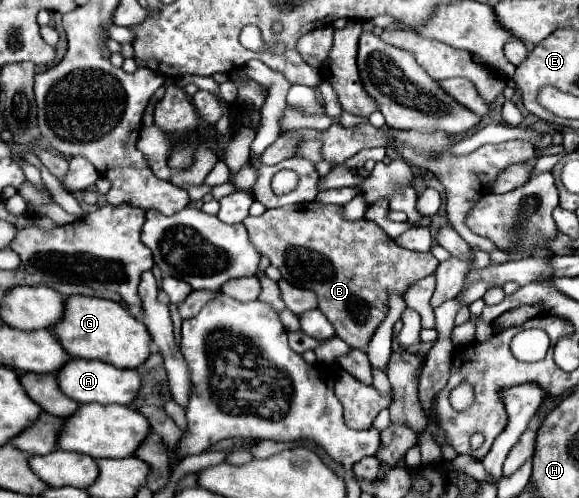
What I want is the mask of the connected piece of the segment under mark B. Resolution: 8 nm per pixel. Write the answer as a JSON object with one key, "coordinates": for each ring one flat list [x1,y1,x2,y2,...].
{"coordinates":[[321,202,291,204,291,206,267,210,259,218,247,216,243,224,249,232,251,242,259,248,259,252,267,256,271,264,281,270,287,282,313,290,319,300,319,310,333,324,335,334,343,342,347,342,351,348,361,350,361,352,367,350,371,336,375,334,377,326,387,316,389,294,395,292,403,296,411,284,433,274,439,264,431,252,413,252,413,250,397,246,393,238,385,236,385,232,377,228,377,224,365,218,345,220,339,204,321,204]]}

